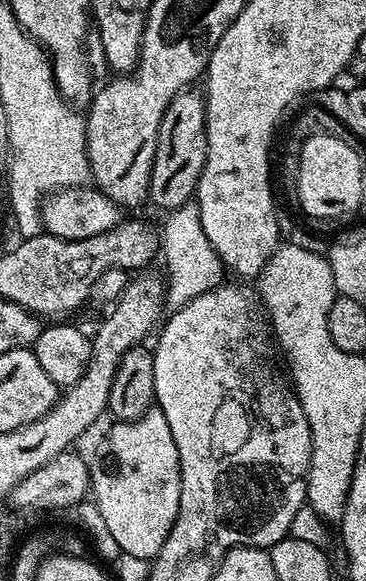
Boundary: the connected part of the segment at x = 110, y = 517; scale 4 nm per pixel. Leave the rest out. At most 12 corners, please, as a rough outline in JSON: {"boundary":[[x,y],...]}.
{"boundary":[[164,411],[111,424],[88,489],[119,550],[153,559],[180,507]]}

